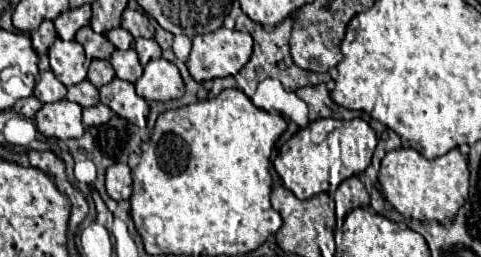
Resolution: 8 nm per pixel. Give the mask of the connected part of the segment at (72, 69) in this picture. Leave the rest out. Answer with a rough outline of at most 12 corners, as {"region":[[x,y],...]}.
{"region":[[75,40],[49,48],[51,70],[67,88],[83,82],[89,60]]}

